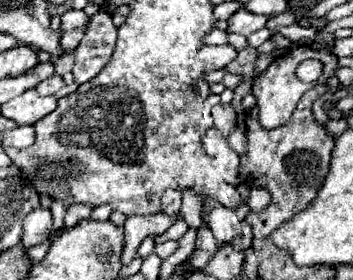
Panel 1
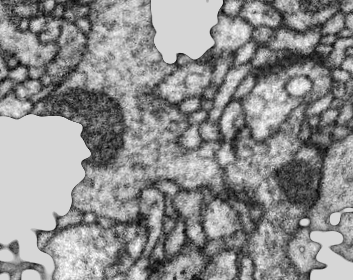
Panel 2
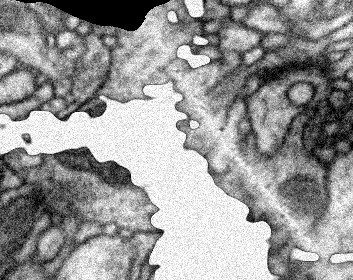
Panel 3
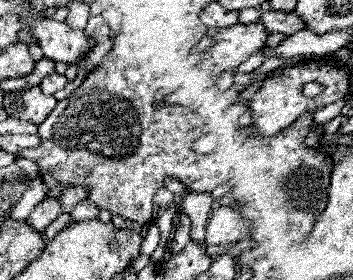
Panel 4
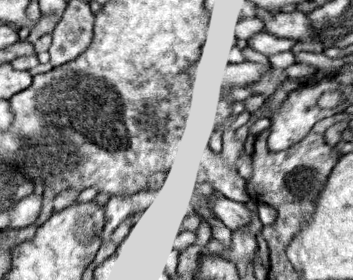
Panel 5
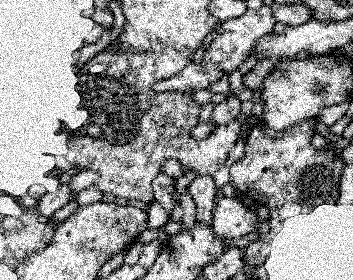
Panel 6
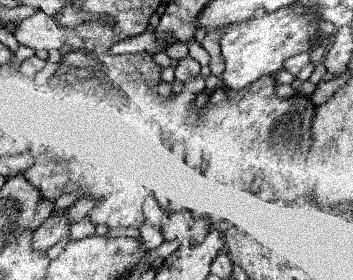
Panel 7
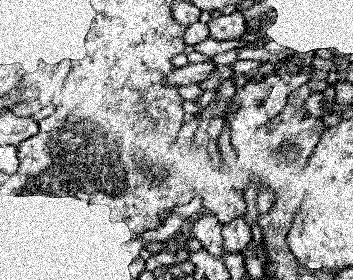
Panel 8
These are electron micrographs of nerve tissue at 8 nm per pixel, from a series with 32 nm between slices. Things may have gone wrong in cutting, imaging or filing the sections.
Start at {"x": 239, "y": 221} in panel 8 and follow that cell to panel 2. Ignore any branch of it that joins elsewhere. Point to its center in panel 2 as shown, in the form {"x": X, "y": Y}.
{"x": 225, "y": 268}

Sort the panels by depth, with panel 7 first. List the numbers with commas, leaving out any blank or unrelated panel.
7, 6, 4, 2, 3, 1, 5, 8

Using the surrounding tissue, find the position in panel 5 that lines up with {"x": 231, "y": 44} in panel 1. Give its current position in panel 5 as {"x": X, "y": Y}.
{"x": 253, "y": 64}

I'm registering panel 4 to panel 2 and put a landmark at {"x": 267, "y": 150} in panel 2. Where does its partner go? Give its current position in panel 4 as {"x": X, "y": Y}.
{"x": 272, "y": 153}

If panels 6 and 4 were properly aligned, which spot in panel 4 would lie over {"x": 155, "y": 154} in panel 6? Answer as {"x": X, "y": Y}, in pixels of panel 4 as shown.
{"x": 155, "y": 168}

